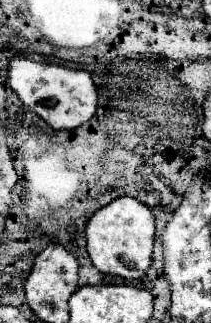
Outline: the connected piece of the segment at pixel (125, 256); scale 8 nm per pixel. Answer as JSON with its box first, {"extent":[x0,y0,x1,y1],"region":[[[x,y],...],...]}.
{"extent":[87,197,155,279],"region":[[[119,197],[99,209],[87,223],[87,253],[93,265],[105,275],[119,275],[123,279],[143,277],[153,261],[153,243],[155,243],[155,217],[153,211],[133,199]]]}

